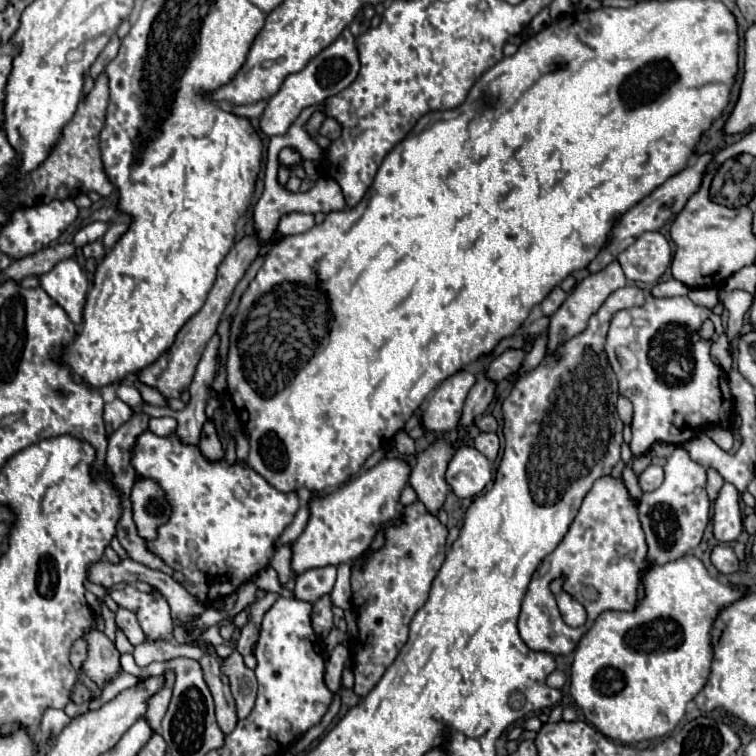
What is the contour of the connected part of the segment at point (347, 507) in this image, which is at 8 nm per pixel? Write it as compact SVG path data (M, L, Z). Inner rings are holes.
M381 459L373 469L359 473L347 485L335 489L325 497L313 497L309 501L311 515L305 531L293 543L291 569L303 573L309 567L341 565L361 557L377 531L397 515L399 495L409 481L411 467L403 459Z

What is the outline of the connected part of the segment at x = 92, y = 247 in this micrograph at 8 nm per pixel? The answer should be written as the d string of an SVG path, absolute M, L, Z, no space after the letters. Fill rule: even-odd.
M93 241L93 243L87 243L85 247L83 247L83 255L85 257L93 257L93 259L103 259L103 255L105 255L105 249L103 249L103 243L101 241Z

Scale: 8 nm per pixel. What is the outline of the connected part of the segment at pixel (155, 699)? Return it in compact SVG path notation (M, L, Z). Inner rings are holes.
M167 671L165 675L165 685L159 693L155 693L151 699L149 699L149 709L147 713L143 715L143 719L147 721L147 725L153 729L153 731L159 731L159 723L169 707L169 701L171 701L171 689L173 689L173 681L175 681L175 673L173 671Z

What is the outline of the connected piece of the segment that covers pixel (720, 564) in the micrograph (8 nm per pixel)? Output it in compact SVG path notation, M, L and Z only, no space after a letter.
M717 545L711 551L711 563L721 573L735 573L739 569L739 559L735 557L733 549L729 545Z

